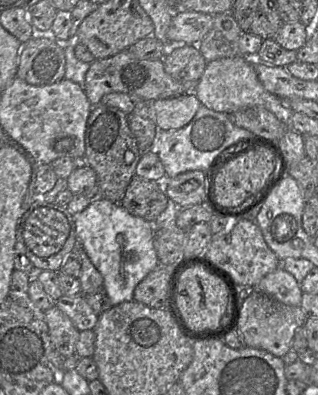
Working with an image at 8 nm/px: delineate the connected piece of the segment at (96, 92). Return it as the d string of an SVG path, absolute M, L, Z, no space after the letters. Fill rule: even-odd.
M124 50L107 58L95 59L90 64L88 72L85 76L84 91L90 103L97 105L101 102L101 99L105 94L111 92L123 92L130 95L136 95L141 100L153 101L156 99L170 98L184 94L185 88L179 81L166 73L162 59L140 59Z

